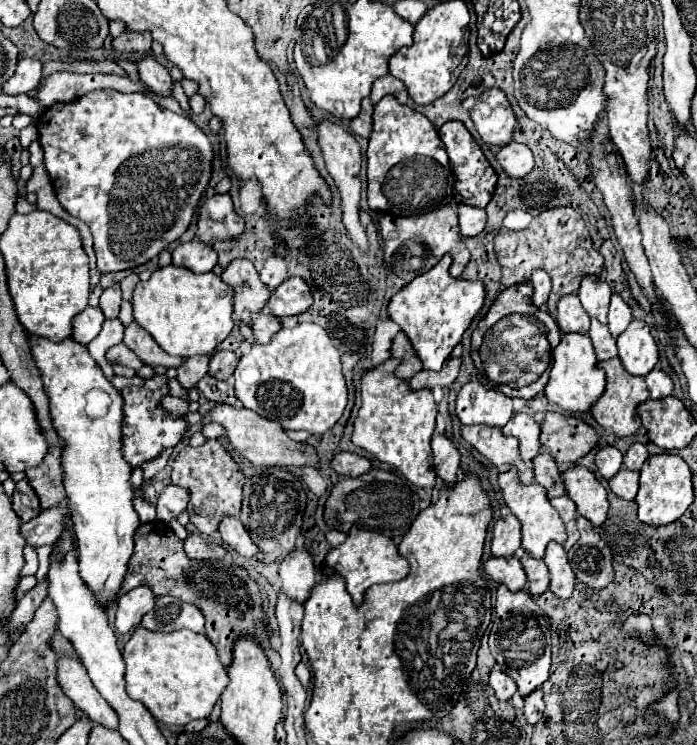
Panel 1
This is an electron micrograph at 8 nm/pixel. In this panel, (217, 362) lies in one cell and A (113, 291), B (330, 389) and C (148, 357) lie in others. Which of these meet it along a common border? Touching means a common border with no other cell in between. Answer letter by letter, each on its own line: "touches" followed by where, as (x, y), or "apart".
A: apart
B: touches (235, 367)
C: apart

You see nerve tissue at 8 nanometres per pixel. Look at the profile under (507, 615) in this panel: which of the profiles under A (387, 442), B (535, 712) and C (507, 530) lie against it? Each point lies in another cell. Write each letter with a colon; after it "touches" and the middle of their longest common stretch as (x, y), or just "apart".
A: apart
B: touches (532, 690)
C: apart

